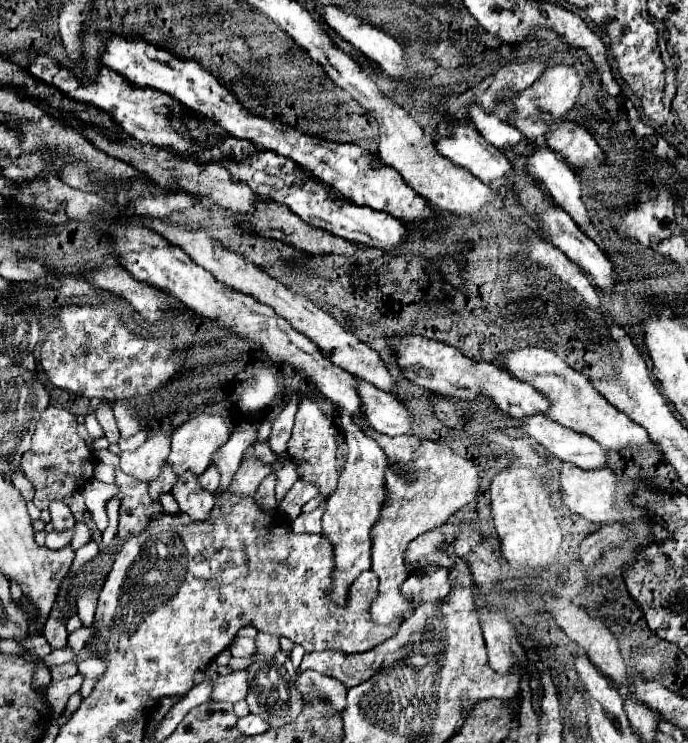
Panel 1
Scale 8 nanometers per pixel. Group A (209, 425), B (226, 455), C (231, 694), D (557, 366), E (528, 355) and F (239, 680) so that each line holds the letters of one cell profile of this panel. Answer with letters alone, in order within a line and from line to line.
A
B
C F
D E

